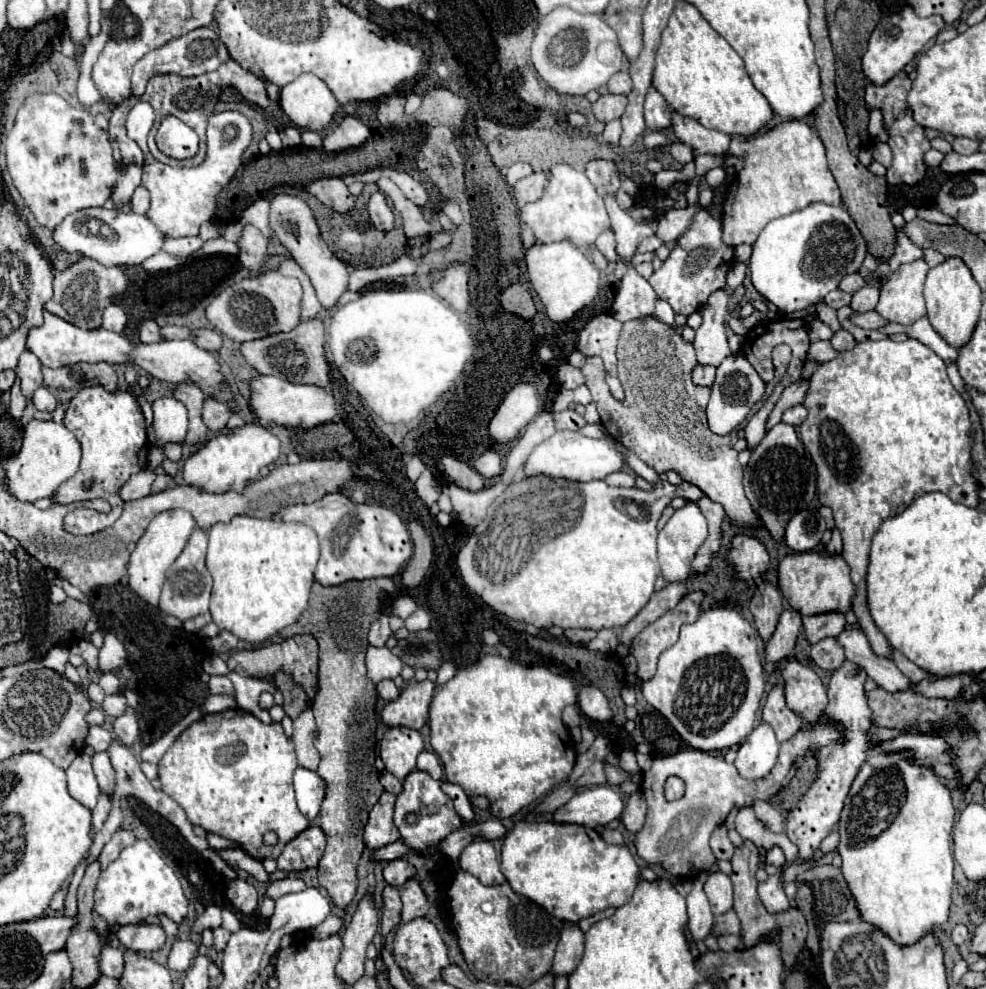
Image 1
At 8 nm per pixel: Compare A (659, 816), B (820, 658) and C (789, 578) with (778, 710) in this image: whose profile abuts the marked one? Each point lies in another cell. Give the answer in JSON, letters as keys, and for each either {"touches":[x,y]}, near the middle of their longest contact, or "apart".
{"A":{"touches":[792,735]},"B":"apart","C":"apart"}

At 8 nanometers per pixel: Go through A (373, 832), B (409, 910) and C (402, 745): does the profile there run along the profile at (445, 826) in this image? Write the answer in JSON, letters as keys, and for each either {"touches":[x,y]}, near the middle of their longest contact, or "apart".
{"A":{"touches":[393,818]},"B":"apart","C":{"touches":[408,773]}}

